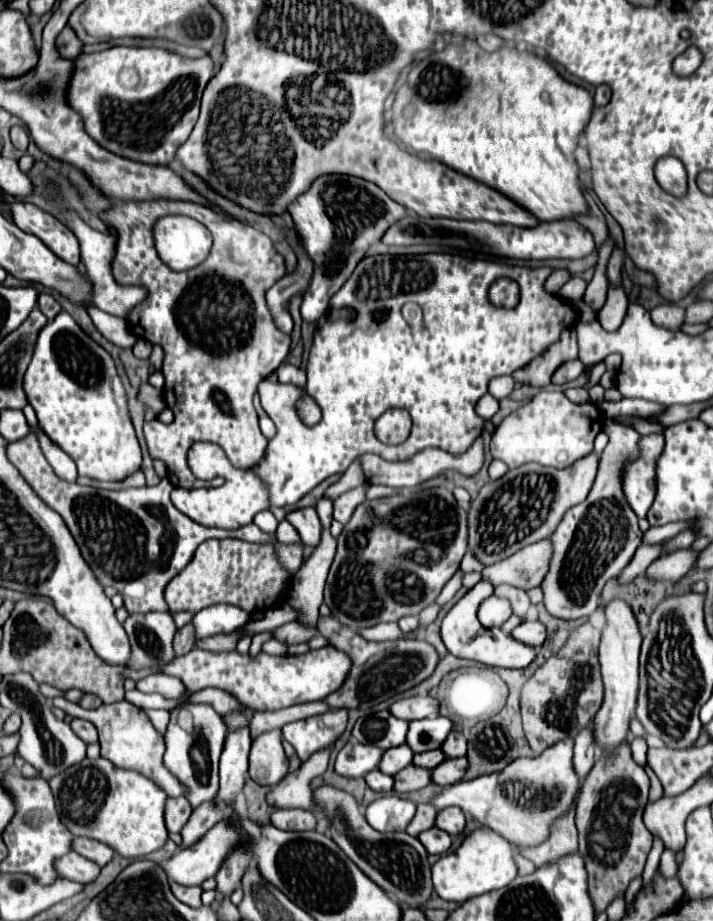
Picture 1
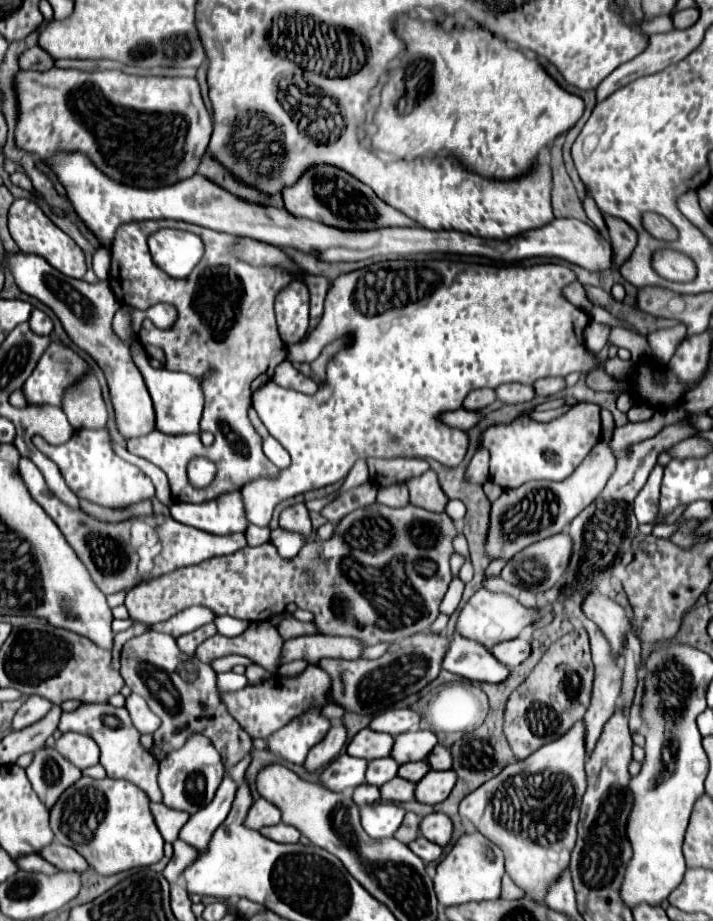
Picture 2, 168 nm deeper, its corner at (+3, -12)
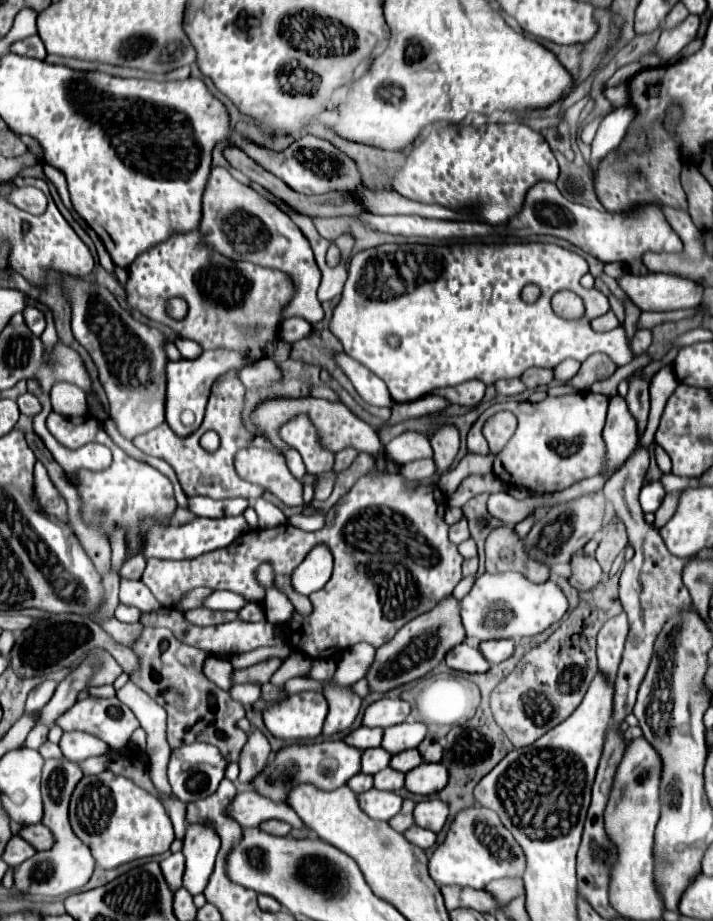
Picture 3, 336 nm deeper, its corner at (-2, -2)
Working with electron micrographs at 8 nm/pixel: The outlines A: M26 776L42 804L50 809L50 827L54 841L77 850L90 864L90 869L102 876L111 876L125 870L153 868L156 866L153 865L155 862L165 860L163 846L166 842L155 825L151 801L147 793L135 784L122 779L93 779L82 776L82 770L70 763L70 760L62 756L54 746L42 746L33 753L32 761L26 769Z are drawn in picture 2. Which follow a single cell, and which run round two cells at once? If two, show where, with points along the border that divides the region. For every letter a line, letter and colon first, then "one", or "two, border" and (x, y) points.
A: two, border (82, 776), (56, 800), (50, 809)

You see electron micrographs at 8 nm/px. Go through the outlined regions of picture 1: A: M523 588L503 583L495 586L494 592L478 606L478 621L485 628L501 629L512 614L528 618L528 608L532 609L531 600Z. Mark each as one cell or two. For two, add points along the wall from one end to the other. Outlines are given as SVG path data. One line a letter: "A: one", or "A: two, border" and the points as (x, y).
A: two, border (492, 593), (505, 597), (510, 602), (513, 613)

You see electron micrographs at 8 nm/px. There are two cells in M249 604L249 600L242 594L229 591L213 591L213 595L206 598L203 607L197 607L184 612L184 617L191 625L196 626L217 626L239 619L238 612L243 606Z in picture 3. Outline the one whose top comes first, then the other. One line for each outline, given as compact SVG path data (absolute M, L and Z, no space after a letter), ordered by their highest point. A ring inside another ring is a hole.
M213 591L213 595L206 598L203 607L218 610L238 611L249 604L249 600L244 598L242 594L229 591Z
M197 607L184 612L184 617L191 625L217 626L239 619L238 611L218 610L206 607Z

